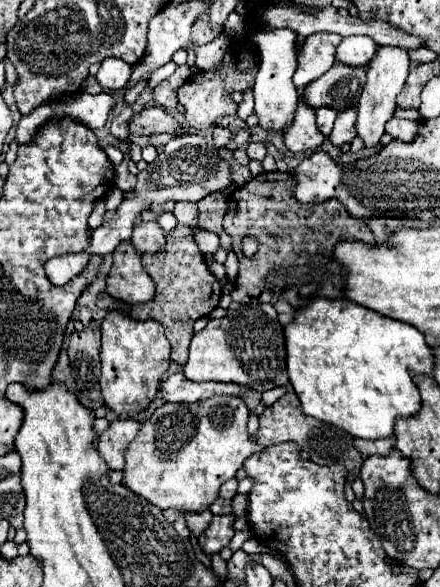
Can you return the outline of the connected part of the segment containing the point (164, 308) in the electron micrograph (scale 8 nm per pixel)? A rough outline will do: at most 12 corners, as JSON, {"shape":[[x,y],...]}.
{"shape":[[191,230],[143,254],[157,294],[133,320],[157,320],[183,366],[193,324],[217,308],[221,286]]}

